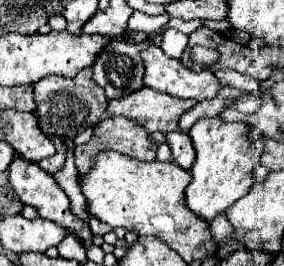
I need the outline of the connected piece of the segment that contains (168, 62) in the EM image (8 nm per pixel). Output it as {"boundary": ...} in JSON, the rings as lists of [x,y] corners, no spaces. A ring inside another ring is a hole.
{"boundary":[[[151,45],[143,51],[145,61],[145,85],[179,97],[179,99],[213,99],[221,85],[211,71],[195,73],[187,69],[179,59],[167,57],[157,45]]]}

